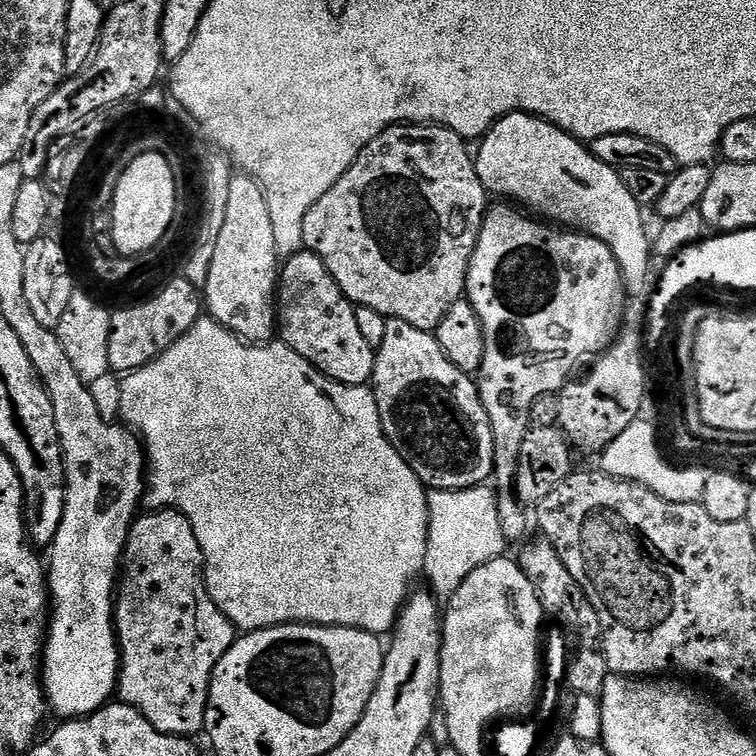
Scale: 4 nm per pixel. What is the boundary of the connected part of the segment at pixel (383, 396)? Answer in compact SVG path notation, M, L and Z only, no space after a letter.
M386 319L386 338L382 338L382 346L376 349L376 361L374 362L370 387L378 402L378 414L386 438L396 447L398 454L402 454L402 458L408 463L410 470L414 470L414 474L418 474L418 478L424 484L425 489L461 491L464 488L483 485L493 475L494 434L490 430L490 418L486 414L486 406L482 406L480 401L480 389L477 381L469 373L458 370L458 366L454 366L454 362L450 362L450 358L446 358L446 354L442 354L442 346L438 346L433 333L418 330L418 326L410 326L410 322Z

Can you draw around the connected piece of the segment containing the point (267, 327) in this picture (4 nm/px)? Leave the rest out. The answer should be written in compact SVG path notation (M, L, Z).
M233 175L226 222L222 222L222 234L218 234L218 246L214 246L210 278L202 289L202 300L206 305L207 315L224 328L232 329L245 342L271 341L278 332L278 281L281 267L282 257L276 250L274 222L270 222L270 206L263 186L250 175Z

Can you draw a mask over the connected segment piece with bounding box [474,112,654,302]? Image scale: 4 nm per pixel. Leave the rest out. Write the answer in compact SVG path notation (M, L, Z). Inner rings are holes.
M512 112L508 116L502 117L500 120L496 121L495 124L493 124L489 132L484 133L482 139L479 141L479 144L480 153L477 151L474 156L476 161L476 173L482 182L482 186L489 192L489 194L491 194L493 197L504 195L500 197L507 198L509 201L515 202L517 205L523 206L525 209L533 208L533 210L528 210L531 210L533 213L541 212L541 214L536 214L547 218L549 221L555 222L557 225L567 226L572 230L586 232L589 236L593 236L602 242L606 242L606 246L610 246L610 250L618 262L620 273L624 276L624 287L626 289L627 295L631 297L631 299L633 296L634 299L641 300L641 302L647 301L649 299L650 280L648 284L648 275L650 275L652 272L652 264L650 261L648 261L648 255L650 257L653 255L654 244L650 239L650 232L648 236L647 230L644 229L644 216L642 213L640 213L643 212L642 206L638 202L634 202L634 198L632 195L630 195L630 190L626 190L626 186L622 182L622 178L620 177L619 171L617 171L617 169L606 166L606 162L598 162L598 158L594 158L591 147L585 146L583 143L581 143L581 141L577 140L576 137L570 135L568 132L564 132L558 126L551 124L550 121L541 118L541 116L532 116L528 112Z

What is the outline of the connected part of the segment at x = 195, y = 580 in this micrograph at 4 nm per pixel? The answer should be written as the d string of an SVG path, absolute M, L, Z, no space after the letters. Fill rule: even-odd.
M173 508L148 510L137 515L132 521L132 528L128 531L128 541L124 547L122 561L122 575L118 580L118 591L114 597L114 619L116 622L116 639L120 641L120 678L118 681L118 696L123 703L128 704L134 710L138 710L158 731L171 736L196 738L204 732L204 719L208 709L208 691L212 685L212 675L218 666L218 662L230 650L230 646L238 638L238 629L214 606L214 602L208 593L208 584L204 581L204 555L202 546L198 546L198 538L194 538L194 526L180 512Z

